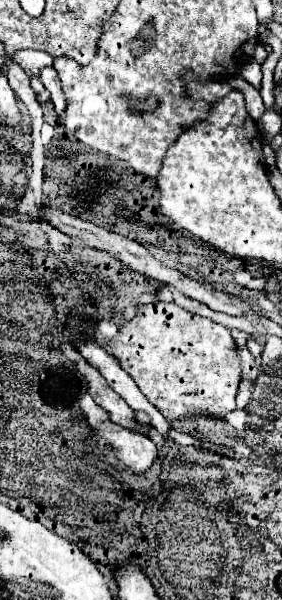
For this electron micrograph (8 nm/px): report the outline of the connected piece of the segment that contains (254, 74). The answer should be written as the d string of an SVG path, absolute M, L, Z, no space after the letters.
M254 61L246 63L242 67L241 75L247 82L250 82L250 84L256 86L256 88L260 90L263 77L260 64Z

